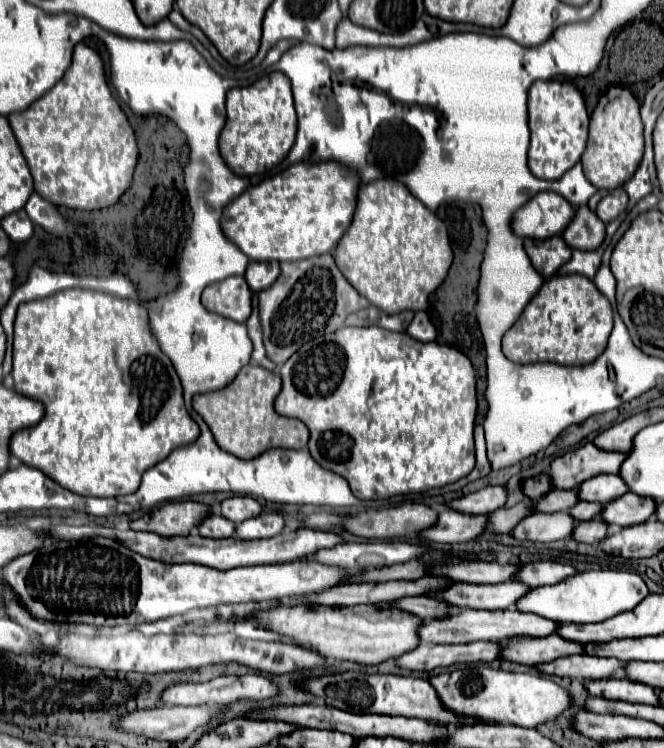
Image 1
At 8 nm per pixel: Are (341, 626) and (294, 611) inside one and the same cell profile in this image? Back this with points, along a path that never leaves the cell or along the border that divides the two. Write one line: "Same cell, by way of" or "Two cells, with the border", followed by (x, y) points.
Same cell, by way of (330, 617)

